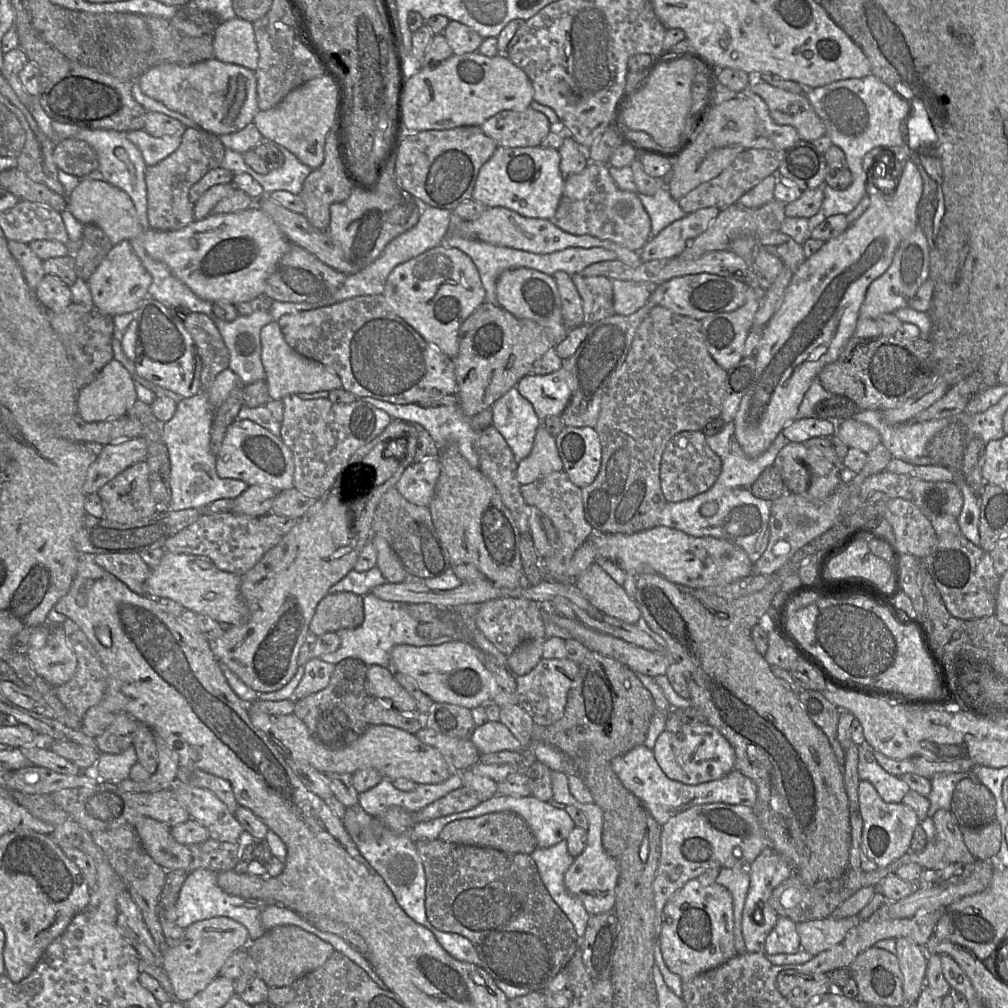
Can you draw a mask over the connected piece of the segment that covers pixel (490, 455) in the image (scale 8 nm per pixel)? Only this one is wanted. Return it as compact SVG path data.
M488 426L478 433L474 449L479 459L480 471L497 489L502 502L510 511L520 534L530 534L528 505L520 493L520 483L516 478L518 463L506 440L495 427Z

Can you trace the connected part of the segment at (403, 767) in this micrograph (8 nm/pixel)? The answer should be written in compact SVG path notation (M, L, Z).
M251 712L251 721L282 751L284 756L312 766L326 773L353 774L361 768L375 768L390 780L405 778L417 784L437 784L445 781L453 770L442 753L421 742L415 734L391 725L369 725L353 743L333 750L316 741L306 725L294 714L271 715Z

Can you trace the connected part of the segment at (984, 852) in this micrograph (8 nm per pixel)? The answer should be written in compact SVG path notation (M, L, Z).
M994 820L976 828L961 828L963 841L971 854L980 860L990 860L1001 847L1001 825Z

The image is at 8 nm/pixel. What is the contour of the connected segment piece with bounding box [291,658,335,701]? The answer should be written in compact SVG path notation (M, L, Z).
M311 658L304 666L304 675L295 688L291 700L300 700L316 693L329 684L335 665L319 658Z

